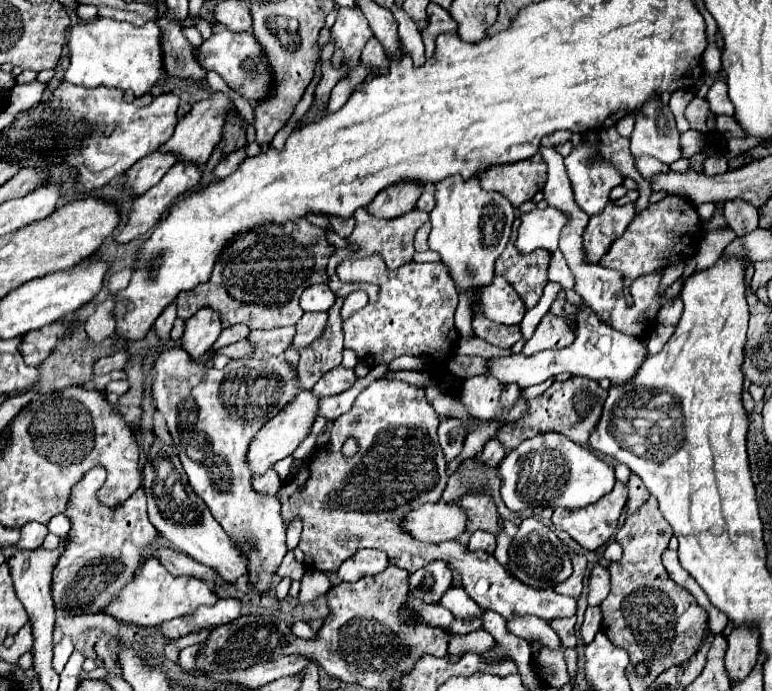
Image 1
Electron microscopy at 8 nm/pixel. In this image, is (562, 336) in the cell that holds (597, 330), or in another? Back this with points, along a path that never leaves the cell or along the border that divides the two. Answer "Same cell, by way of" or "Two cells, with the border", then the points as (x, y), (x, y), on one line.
Two cells, with the border (523, 352), (524, 355), (530, 356), (534, 353), (540, 353), (540, 351), (545, 350), (565, 349), (575, 341), (575, 334)

